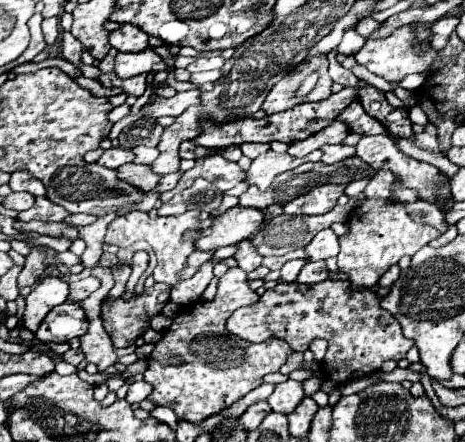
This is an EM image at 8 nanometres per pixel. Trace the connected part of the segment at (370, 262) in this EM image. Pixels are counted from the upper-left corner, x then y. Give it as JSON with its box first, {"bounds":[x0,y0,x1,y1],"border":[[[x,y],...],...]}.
{"bounds":[338,199,440,289],"border":[[[366,199],[360,207],[368,207],[368,211],[352,211],[348,217],[350,233],[340,237],[340,253],[338,253],[338,269],[348,275],[354,289],[358,287],[374,287],[378,279],[400,261],[402,255],[414,255],[420,247],[428,245],[432,239],[440,235],[438,229],[414,223],[404,205],[392,199]]]}

